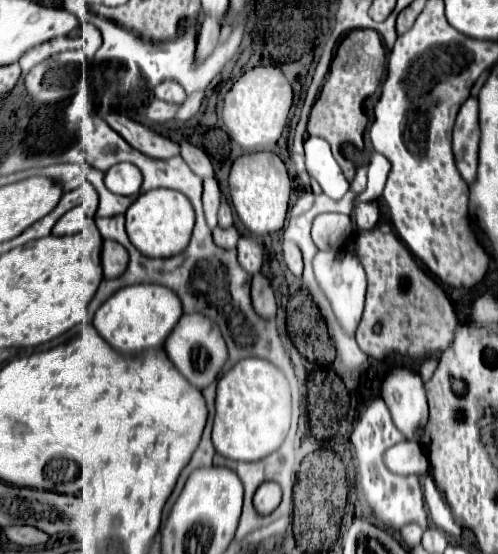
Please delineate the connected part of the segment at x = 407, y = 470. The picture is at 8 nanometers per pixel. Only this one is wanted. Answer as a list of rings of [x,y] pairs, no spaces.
[[[404,440],[392,446],[384,454],[384,462],[394,474],[400,474],[400,476],[410,476],[410,474],[422,476],[428,472],[428,458],[424,456],[418,442]]]

